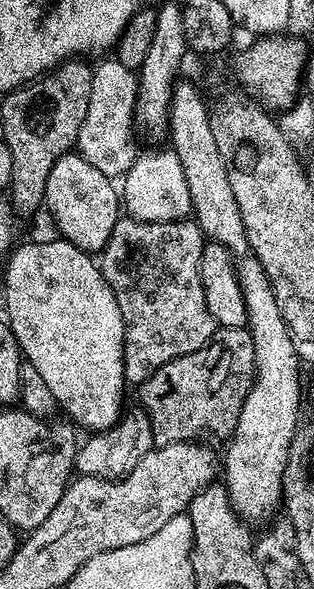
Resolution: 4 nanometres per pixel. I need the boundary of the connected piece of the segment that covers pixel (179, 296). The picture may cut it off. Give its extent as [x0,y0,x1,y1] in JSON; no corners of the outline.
[99,215,219,387]

